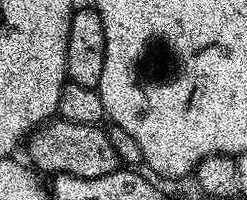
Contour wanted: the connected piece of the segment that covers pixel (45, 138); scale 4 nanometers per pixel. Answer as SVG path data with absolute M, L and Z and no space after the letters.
M50 120L45 125L37 127L29 135L28 146L30 158L28 161L38 171L46 170L46 175L49 176L70 174L80 178L94 178L107 176L119 168L115 146L111 144L108 131L100 125L88 126L87 124L71 124L64 120Z

